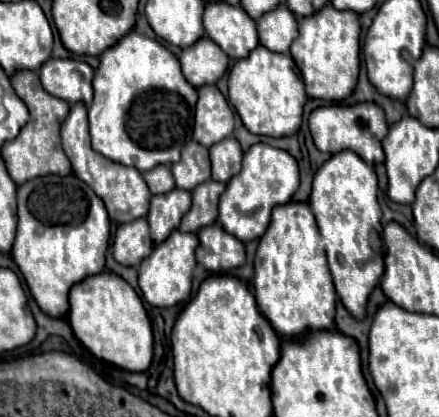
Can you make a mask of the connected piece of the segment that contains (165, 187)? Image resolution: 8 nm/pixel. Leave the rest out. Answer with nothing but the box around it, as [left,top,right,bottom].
[143,165,175,195]

